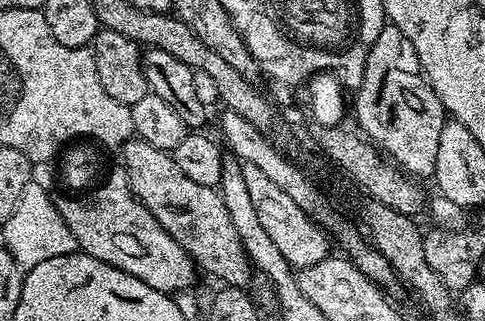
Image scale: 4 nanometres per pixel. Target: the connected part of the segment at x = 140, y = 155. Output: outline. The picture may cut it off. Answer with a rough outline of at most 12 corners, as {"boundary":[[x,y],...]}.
{"boundary":[[133,137],[132,193],[201,272],[249,286],[254,268],[215,187]]}

